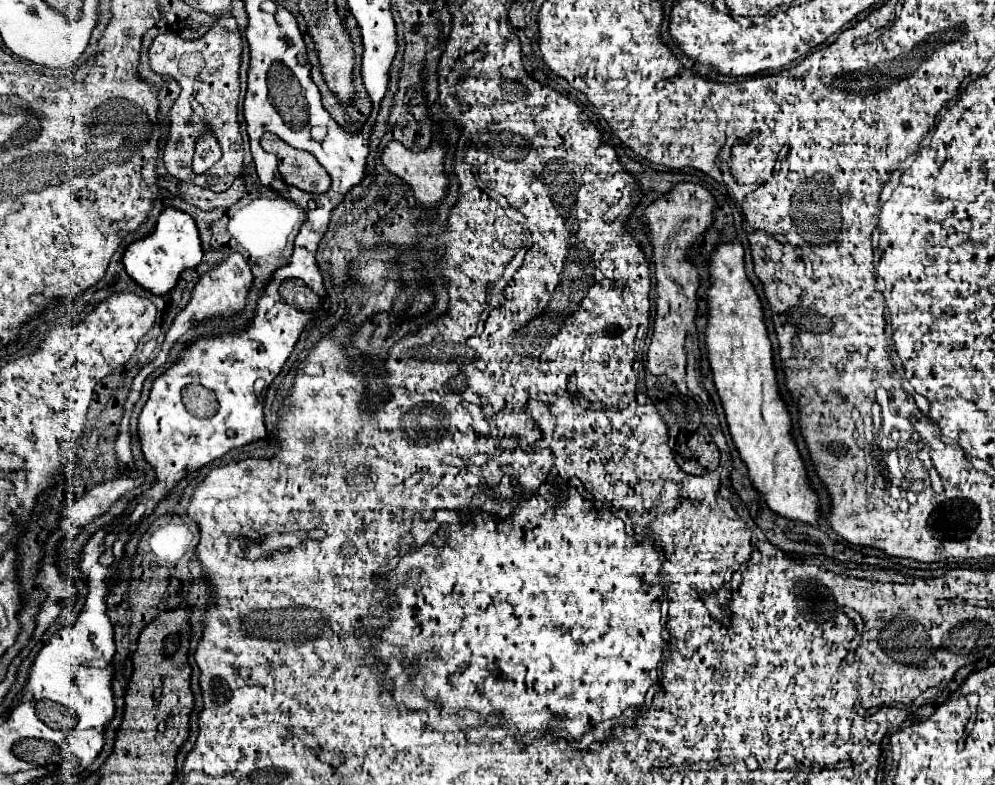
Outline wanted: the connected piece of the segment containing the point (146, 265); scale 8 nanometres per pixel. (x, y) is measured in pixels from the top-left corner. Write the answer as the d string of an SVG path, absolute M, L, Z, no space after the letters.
M165 208L159 216L153 234L127 246L123 256L127 274L153 296L167 296L177 286L181 272L187 268L195 268L201 262L203 262L203 248L197 234L197 226L189 214L175 208Z

